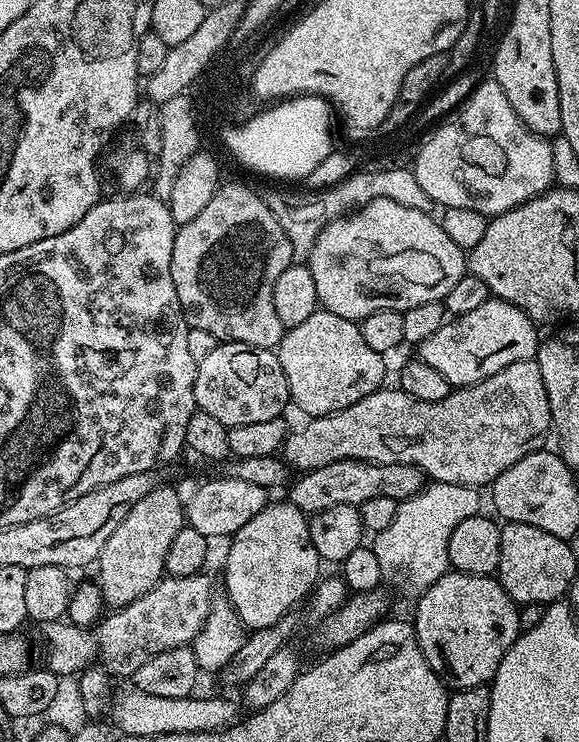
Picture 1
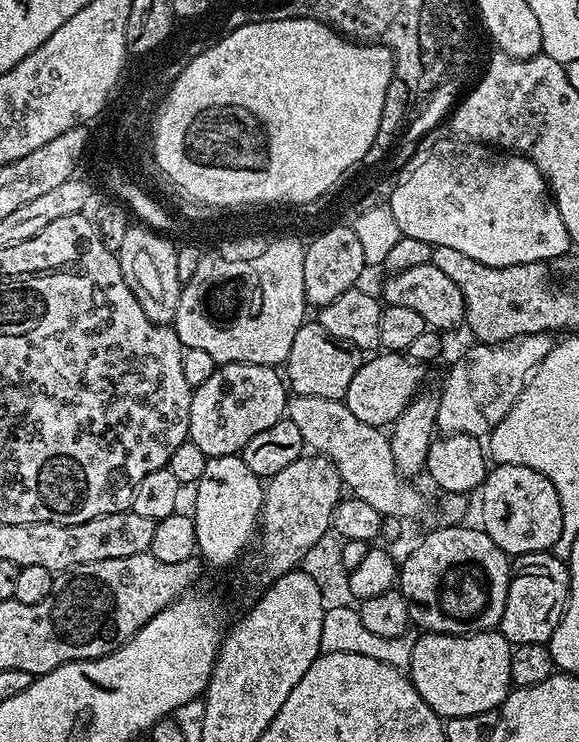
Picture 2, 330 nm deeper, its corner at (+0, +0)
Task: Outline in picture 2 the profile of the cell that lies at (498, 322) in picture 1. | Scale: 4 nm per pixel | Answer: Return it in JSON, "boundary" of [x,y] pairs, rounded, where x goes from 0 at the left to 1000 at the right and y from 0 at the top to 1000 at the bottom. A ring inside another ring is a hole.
{"boundary":[[[658,473],[623,489],[618,504],[611,504],[592,538],[620,567],[661,578],[679,573],[701,553],[703,544],[720,535],[729,523],[725,516],[732,512],[732,501],[734,492],[706,485],[703,478]]]}

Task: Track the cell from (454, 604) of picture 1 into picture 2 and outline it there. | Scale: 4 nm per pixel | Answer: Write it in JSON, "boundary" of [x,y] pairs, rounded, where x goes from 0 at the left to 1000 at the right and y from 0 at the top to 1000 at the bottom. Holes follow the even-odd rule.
{"boundary":[[[862,849],[808,857],[732,852],[717,858],[701,906],[736,951],[762,968],[855,960],[888,926],[881,914],[884,875]]]}

